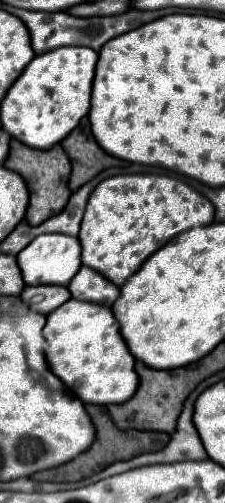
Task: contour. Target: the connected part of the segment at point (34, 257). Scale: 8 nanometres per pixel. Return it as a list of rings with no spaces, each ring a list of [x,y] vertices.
[[[46,233],[34,239],[28,247],[24,247],[18,255],[18,267],[22,269],[22,277],[26,285],[68,285],[70,279],[82,267],[80,261],[80,241],[62,233]]]

